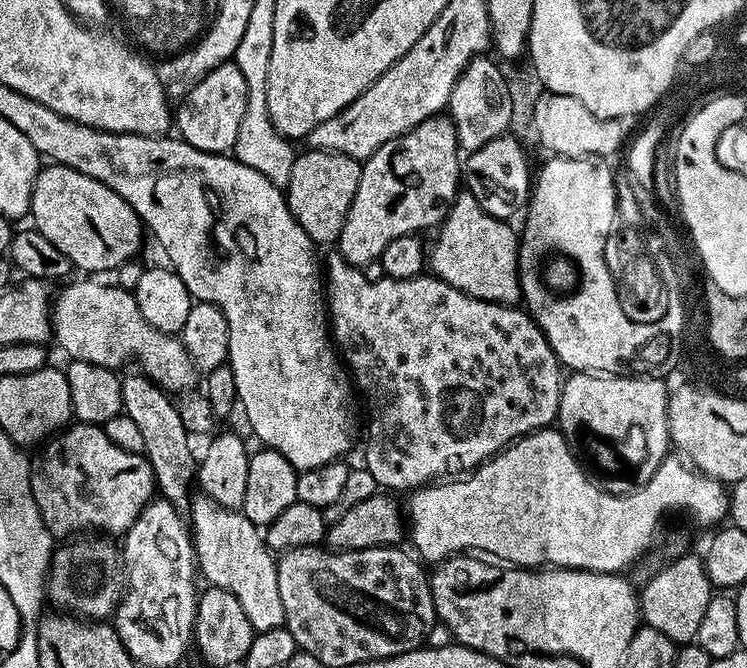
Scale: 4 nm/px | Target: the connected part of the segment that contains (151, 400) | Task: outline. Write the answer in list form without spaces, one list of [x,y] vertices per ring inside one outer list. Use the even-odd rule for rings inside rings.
[[[139,370],[123,373],[122,412],[138,426],[142,438],[146,438],[144,456],[152,468],[155,487],[163,499],[181,510],[189,507],[194,495],[194,481],[198,476],[198,460],[192,455],[188,432],[179,417],[179,410],[173,397],[165,392],[159,384]]]

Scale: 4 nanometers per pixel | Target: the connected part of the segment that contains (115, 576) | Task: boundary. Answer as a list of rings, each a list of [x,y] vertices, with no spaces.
[[[84,534],[79,538],[69,539],[52,553],[52,565],[48,567],[48,586],[46,596],[49,601],[61,604],[65,613],[77,618],[87,618],[92,622],[104,622],[116,611],[116,605],[126,587],[126,573],[122,567],[122,556],[112,544],[111,539],[100,534]]]

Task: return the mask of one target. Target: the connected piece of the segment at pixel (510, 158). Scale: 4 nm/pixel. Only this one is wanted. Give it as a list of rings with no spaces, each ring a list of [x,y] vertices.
[[[512,134],[494,138],[494,142],[486,142],[482,150],[467,153],[462,164],[463,187],[474,198],[478,198],[478,206],[482,206],[486,214],[499,220],[511,221],[512,216],[521,215],[533,183],[533,173],[528,173],[528,156]]]

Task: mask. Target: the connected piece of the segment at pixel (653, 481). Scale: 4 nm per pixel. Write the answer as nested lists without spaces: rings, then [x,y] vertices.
[[[552,426],[520,437],[463,478],[433,482],[415,489],[409,496],[412,497],[408,500],[408,508],[406,504],[406,528],[410,536],[412,532],[415,555],[425,565],[435,566],[457,554],[487,554],[518,568],[539,570],[551,566],[617,574],[628,570],[624,568],[630,567],[651,546],[656,527],[667,512],[688,511],[700,524],[719,525],[719,520],[728,516],[730,499],[725,485],[697,472],[676,454],[664,457],[646,486],[624,496],[610,494],[588,479],[563,434]]]

